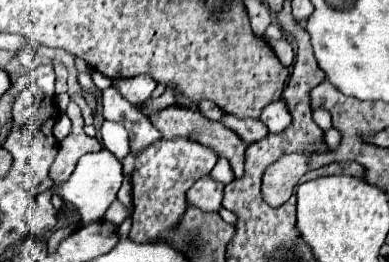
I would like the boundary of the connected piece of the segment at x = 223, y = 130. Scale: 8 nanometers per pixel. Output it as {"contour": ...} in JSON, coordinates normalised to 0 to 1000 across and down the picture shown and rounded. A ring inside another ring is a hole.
{"contour":[[[476,408],[414,416],[414,424],[388,439],[388,462],[419,508],[419,523],[434,523],[434,531],[440,523],[481,523],[481,531],[496,531],[496,538],[517,538],[522,553],[542,561],[563,599],[578,599],[594,622],[604,676],[625,668],[625,615],[630,615],[625,592],[630,592],[635,553],[625,546],[625,531],[604,500],[578,485],[568,462],[542,462],[542,454],[522,447],[512,424],[491,424],[491,416],[476,416]]]}

